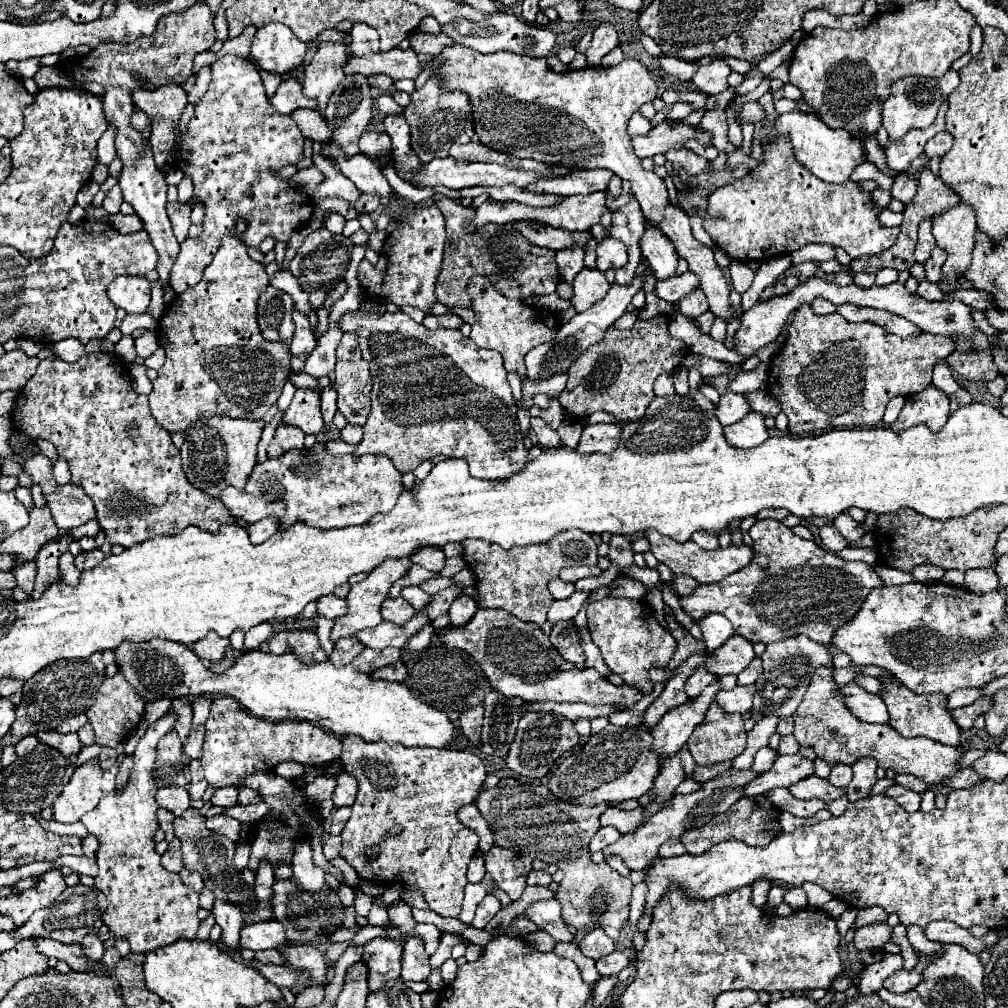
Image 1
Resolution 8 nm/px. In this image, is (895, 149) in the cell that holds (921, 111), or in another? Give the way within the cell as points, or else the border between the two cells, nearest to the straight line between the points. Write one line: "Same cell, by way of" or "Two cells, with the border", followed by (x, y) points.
Two cells, with the border (890, 139), (903, 139), (915, 127), (922, 129), (930, 126), (936, 120), (944, 98)

